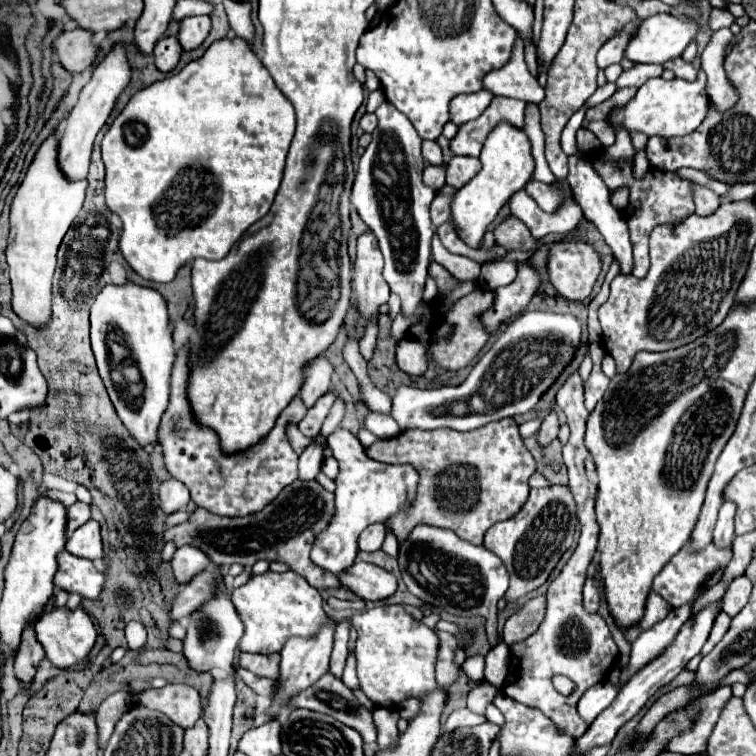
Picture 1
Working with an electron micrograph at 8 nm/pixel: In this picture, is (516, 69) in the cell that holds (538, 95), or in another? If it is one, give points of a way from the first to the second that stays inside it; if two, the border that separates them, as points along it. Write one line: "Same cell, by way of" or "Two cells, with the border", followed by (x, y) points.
Same cell, by way of (524, 85)

